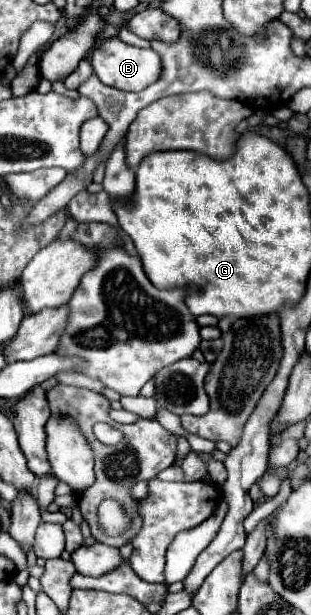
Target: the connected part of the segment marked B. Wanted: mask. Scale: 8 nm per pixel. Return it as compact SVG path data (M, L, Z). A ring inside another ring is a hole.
M119 37L105 39L99 47L95 47L89 53L89 61L93 65L95 75L109 87L121 89L121 91L141 91L147 85L155 83L161 73L161 57L153 49L139 49L133 45L123 43Z

